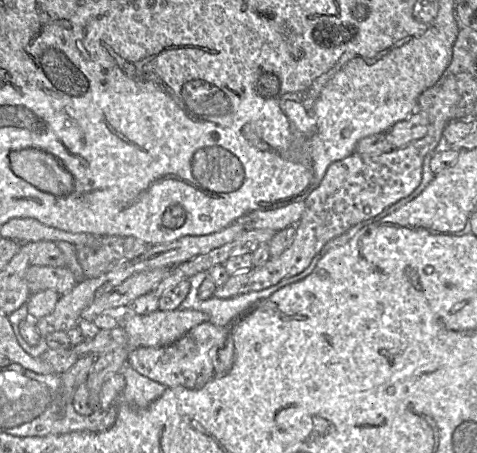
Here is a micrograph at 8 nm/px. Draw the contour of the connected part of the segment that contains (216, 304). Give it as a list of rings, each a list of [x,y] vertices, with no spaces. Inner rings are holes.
[[[201,271],[188,279],[190,291],[178,309],[191,309],[204,312],[208,316],[208,322],[214,325],[221,325],[221,327],[227,327],[232,320],[237,319],[242,314],[245,308],[251,307],[260,300],[269,297],[275,291],[282,288],[285,283],[285,281],[281,280],[266,289],[241,294],[228,299],[212,296],[203,300],[199,298],[198,290],[206,277],[207,272]]]

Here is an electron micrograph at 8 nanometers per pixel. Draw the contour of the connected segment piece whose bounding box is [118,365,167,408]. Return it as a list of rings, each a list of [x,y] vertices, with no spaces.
[[[126,365],[119,373],[124,376],[126,385],[118,396],[118,403],[146,408],[167,389],[166,386],[142,376],[130,366]]]

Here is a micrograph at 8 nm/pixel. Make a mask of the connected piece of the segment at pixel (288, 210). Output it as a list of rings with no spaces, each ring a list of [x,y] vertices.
[[[304,200],[292,202],[282,207],[258,209],[239,217],[234,223],[244,230],[272,229],[278,231],[295,226],[305,209]]]

